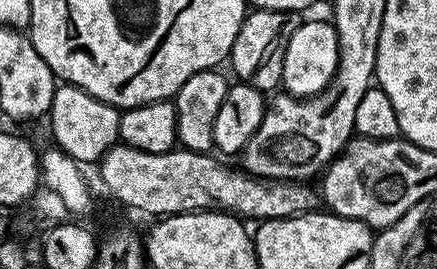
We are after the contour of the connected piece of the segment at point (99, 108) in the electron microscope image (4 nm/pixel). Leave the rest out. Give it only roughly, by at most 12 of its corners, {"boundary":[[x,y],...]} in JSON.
{"boundary":[[55,87],[53,143],[83,166],[119,143],[119,109]]}

